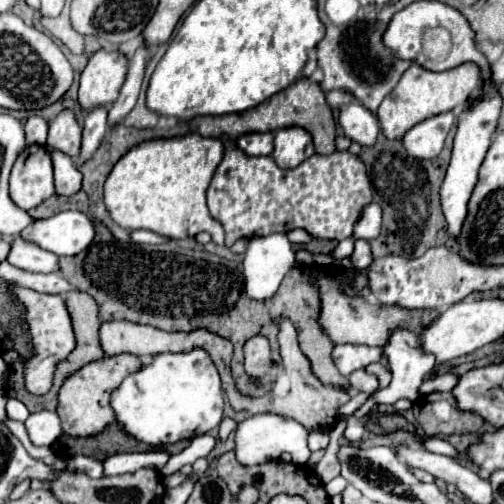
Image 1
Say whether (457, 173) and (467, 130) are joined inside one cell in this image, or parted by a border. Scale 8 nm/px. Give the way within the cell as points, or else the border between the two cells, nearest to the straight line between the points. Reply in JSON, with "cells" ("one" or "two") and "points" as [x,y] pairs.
{"cells":"one","points":[[467,151]]}

